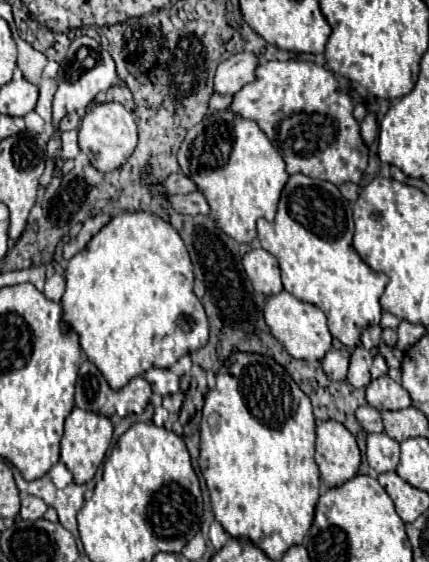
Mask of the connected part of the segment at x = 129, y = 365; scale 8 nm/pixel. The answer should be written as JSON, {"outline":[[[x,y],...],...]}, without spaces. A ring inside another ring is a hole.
{"outline":[[[122,212],[118,216],[114,216],[98,234],[92,236],[92,240],[86,244],[86,248],[76,254],[72,260],[66,262],[66,270],[64,270],[64,276],[66,276],[66,292],[62,296],[62,308],[64,308],[64,320],[78,332],[80,336],[80,346],[84,350],[84,354],[96,364],[96,368],[104,374],[104,378],[108,378],[108,384],[118,390],[120,386],[124,386],[124,382],[132,380],[136,374],[144,374],[144,370],[152,368],[152,366],[160,366],[160,368],[170,368],[172,364],[178,362],[180,356],[184,354],[190,354],[192,350],[198,350],[202,348],[206,342],[208,342],[208,320],[206,320],[206,314],[204,314],[204,308],[200,304],[200,300],[196,298],[196,294],[192,292],[194,288],[194,272],[192,272],[192,260],[190,260],[190,254],[178,234],[178,230],[162,220],[160,216],[152,214],[152,212]]]}

